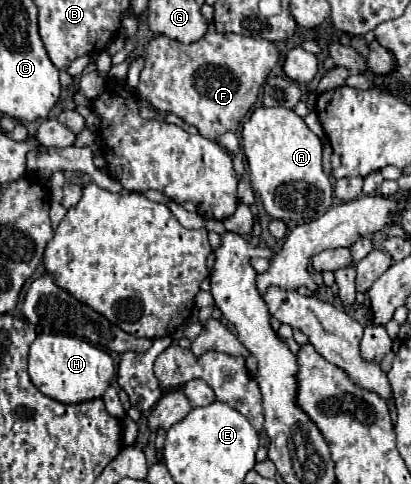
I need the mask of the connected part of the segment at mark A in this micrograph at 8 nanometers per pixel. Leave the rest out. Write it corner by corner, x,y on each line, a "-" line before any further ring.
282,106
256,108
250,118
242,124
242,150
248,162
250,184
254,194
262,200
264,210
286,224
304,224
322,216
332,206
332,184
322,170
322,144
320,138
304,124
304,120
294,110
284,110

